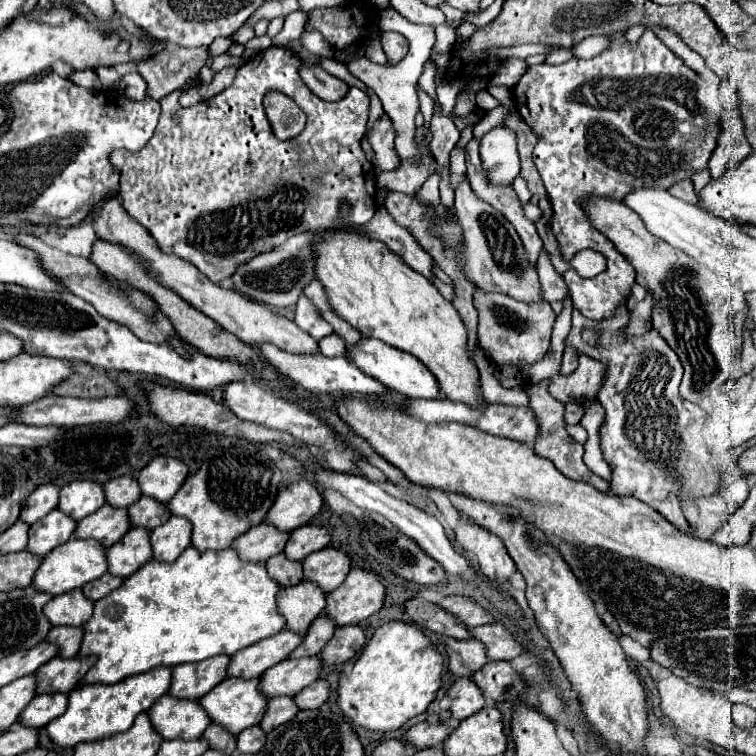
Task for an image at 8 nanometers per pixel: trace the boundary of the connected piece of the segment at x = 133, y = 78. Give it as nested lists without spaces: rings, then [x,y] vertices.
[[[124,74],[120,82],[120,90],[132,100],[146,98],[146,80],[140,74]]]

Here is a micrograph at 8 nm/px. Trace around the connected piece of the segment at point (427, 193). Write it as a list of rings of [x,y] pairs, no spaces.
[[[434,173],[429,180],[427,180],[421,189],[416,193],[416,197],[426,206],[435,206],[437,208],[440,204],[439,192],[440,176]]]

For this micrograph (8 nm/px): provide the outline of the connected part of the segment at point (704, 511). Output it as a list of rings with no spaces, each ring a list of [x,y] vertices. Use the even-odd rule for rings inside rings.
[[[714,494],[708,498],[698,498],[698,500],[682,500],[680,504],[700,540],[712,540],[714,532],[738,508],[734,502],[732,504],[726,502],[720,494]]]

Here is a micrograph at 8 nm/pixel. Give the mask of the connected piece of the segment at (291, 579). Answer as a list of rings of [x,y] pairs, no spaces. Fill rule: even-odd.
[[[276,554],[266,562],[268,574],[278,580],[282,586],[294,586],[302,580],[302,562],[298,560],[288,560],[288,556]]]

